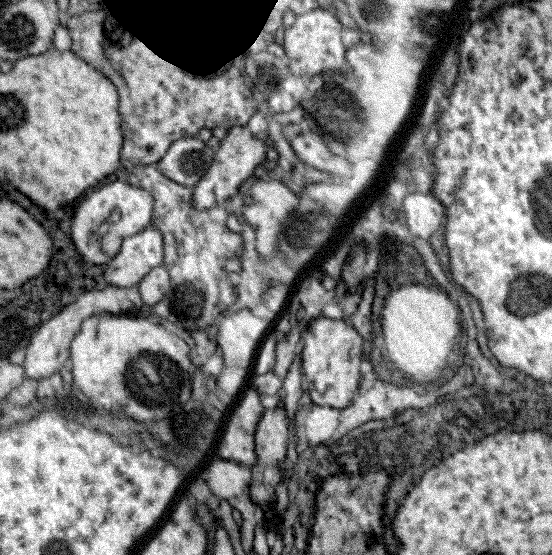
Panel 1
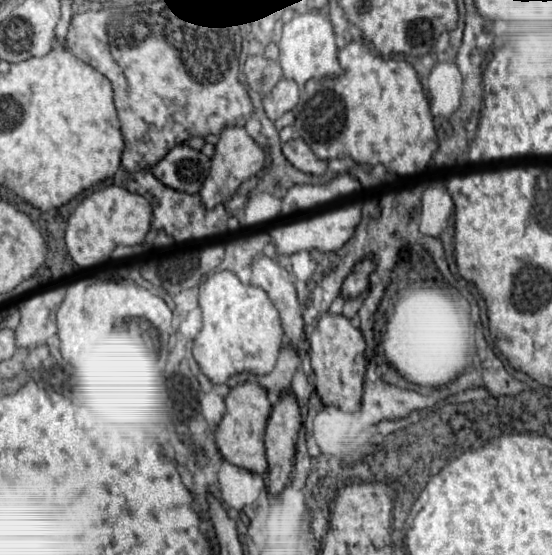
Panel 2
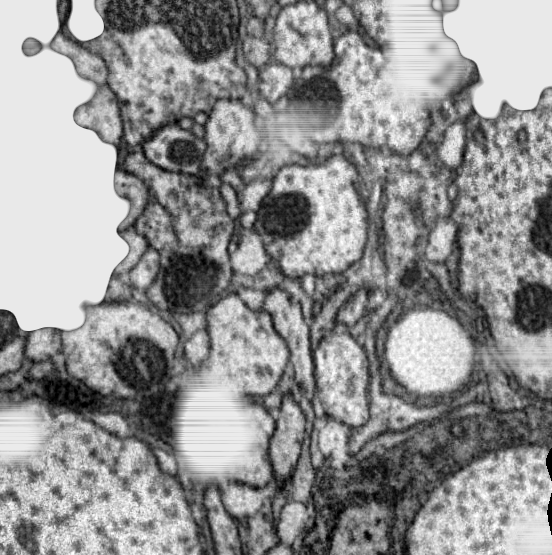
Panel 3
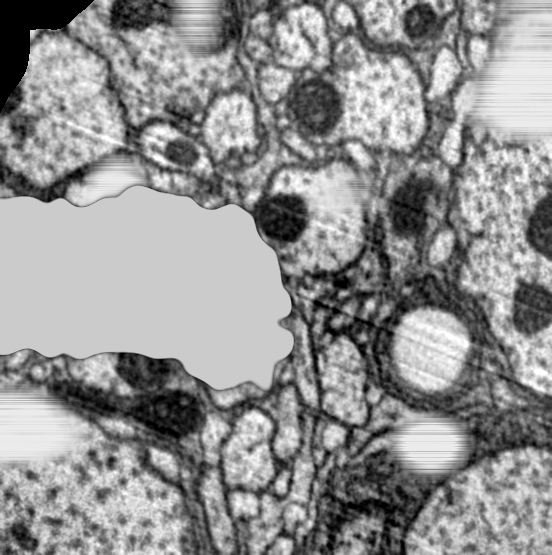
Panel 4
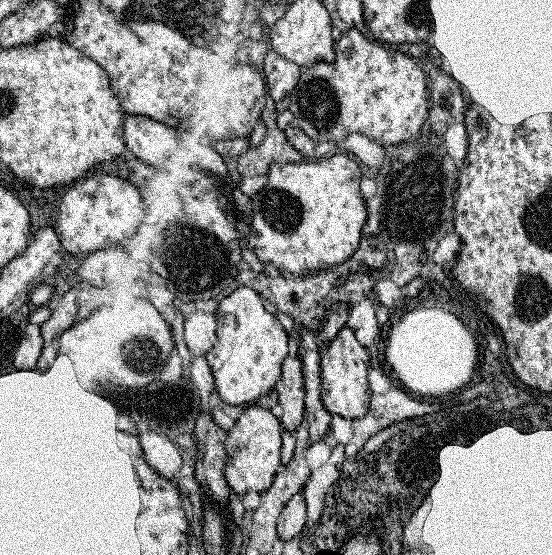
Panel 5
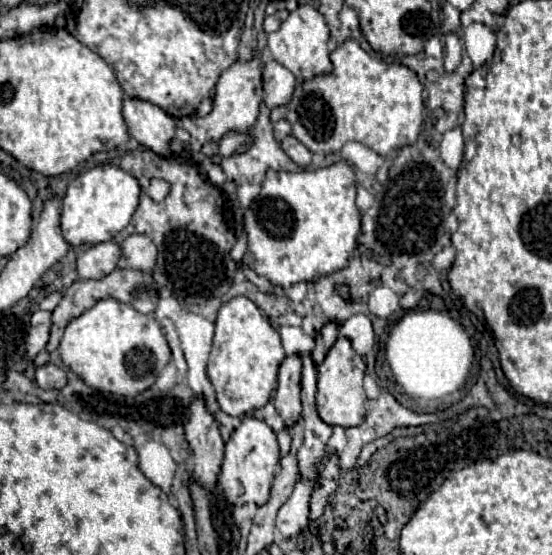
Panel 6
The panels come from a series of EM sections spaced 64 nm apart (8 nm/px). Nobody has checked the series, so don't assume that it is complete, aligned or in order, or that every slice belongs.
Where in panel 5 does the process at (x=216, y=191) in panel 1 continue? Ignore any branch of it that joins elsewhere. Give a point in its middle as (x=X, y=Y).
(x=234, y=106)

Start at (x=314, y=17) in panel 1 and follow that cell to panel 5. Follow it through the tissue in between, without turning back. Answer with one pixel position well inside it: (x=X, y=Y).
(x=304, y=36)

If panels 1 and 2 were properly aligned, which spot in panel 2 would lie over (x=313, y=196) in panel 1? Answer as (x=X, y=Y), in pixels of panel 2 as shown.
(x=297, y=197)

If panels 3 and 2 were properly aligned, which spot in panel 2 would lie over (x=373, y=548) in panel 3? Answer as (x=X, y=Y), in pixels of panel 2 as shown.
(x=370, y=538)

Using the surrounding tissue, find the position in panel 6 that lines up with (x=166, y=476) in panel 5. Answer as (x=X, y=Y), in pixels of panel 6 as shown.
(x=163, y=484)

